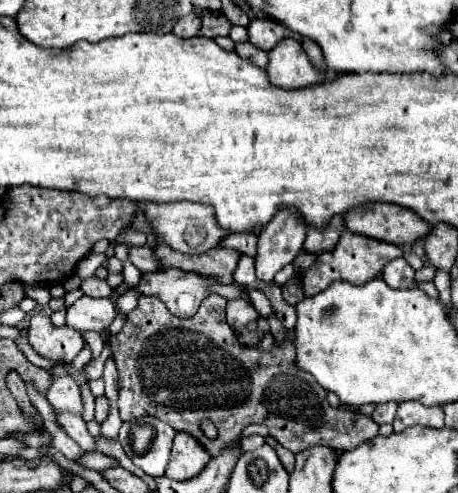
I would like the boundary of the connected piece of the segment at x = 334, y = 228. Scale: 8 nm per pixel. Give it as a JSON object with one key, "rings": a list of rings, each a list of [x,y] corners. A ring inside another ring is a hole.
{"rings":[[[335,215],[335,219],[331,219],[329,227],[325,231],[317,231],[317,229],[307,229],[307,237],[303,243],[303,249],[309,253],[323,253],[323,251],[333,251],[335,245],[339,243],[341,231],[345,229],[345,221],[341,215]]]}

